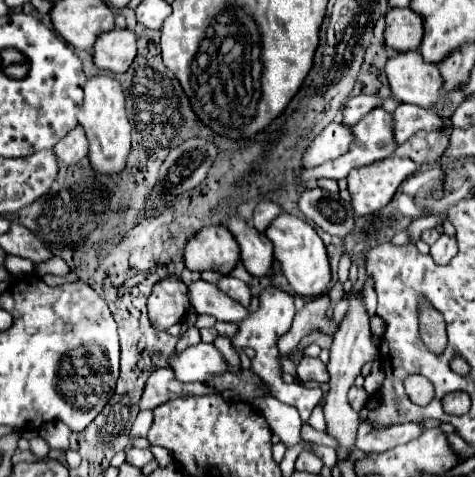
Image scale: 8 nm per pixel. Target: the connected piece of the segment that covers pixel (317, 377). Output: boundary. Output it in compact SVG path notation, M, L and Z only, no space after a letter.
M303 357L297 365L297 375L301 381L317 381L317 383L325 383L327 381L327 367L321 359L311 359L311 357Z

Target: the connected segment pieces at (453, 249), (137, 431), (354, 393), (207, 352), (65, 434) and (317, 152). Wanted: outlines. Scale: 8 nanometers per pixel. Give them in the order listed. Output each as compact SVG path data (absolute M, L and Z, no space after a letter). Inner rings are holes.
M439 237L435 245L431 245L431 257L435 263L449 263L457 255L457 241L455 237Z
M141 411L131 427L131 437L139 437L139 435L147 435L151 429L151 421L153 421L153 413L151 411Z
M351 387L351 391L349 391L349 399L351 399L351 407L355 407L357 411L361 411L363 409L363 405L365 405L365 401L367 401L367 391L363 389L363 387Z
M197 343L179 355L171 355L169 365L175 371L177 379L201 383L207 383L211 377L221 375L229 369L229 363L213 343Z
M55 421L55 423L45 423L41 429L39 429L39 435L49 443L51 449L59 449L63 453L69 451L69 435L71 431L67 429L67 425Z
M329 123L319 137L307 147L303 155L303 167L317 167L323 165L325 161L337 159L345 155L353 143L355 135L349 125L345 123Z

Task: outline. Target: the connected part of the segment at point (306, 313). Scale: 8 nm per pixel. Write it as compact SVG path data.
M321 295L321 297L305 303L305 307L295 315L291 329L277 343L281 355L287 355L289 351L293 351L297 347L297 343L305 335L309 335L311 331L321 331L325 335L335 335L339 323L335 319L327 319L325 313L327 313L329 305L331 305L329 295Z

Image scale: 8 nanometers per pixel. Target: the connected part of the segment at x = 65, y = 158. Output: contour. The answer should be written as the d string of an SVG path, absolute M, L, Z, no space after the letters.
M77 125L73 131L69 131L55 147L53 147L55 155L59 157L61 163L65 165L73 165L79 159L83 159L87 155L87 137L81 125Z

